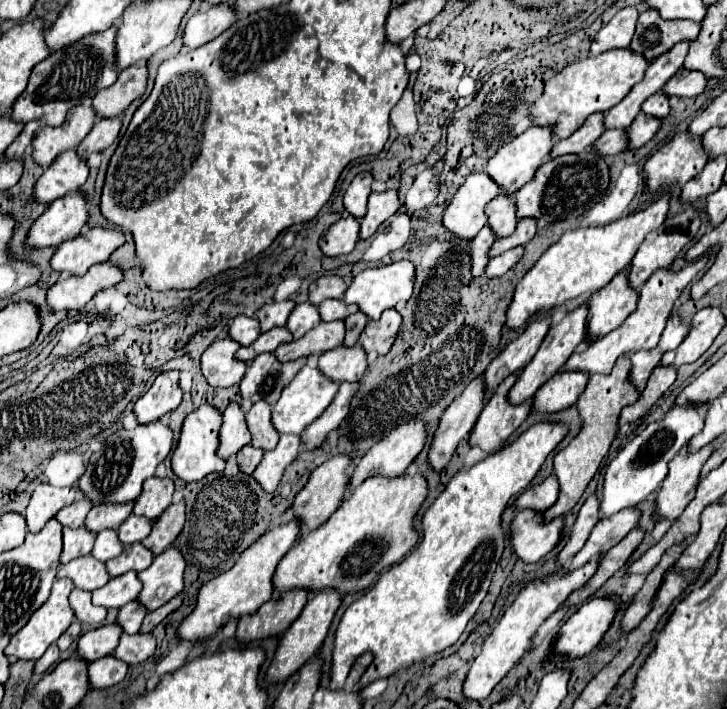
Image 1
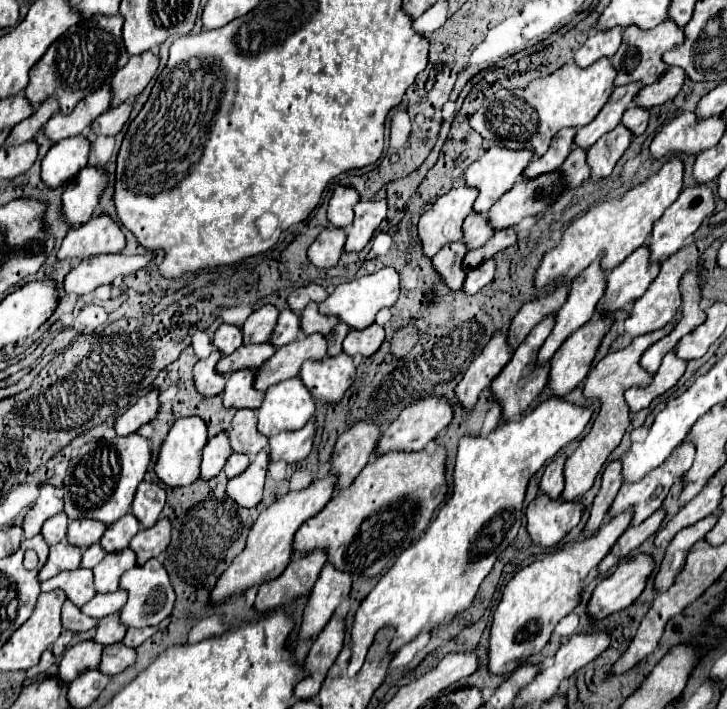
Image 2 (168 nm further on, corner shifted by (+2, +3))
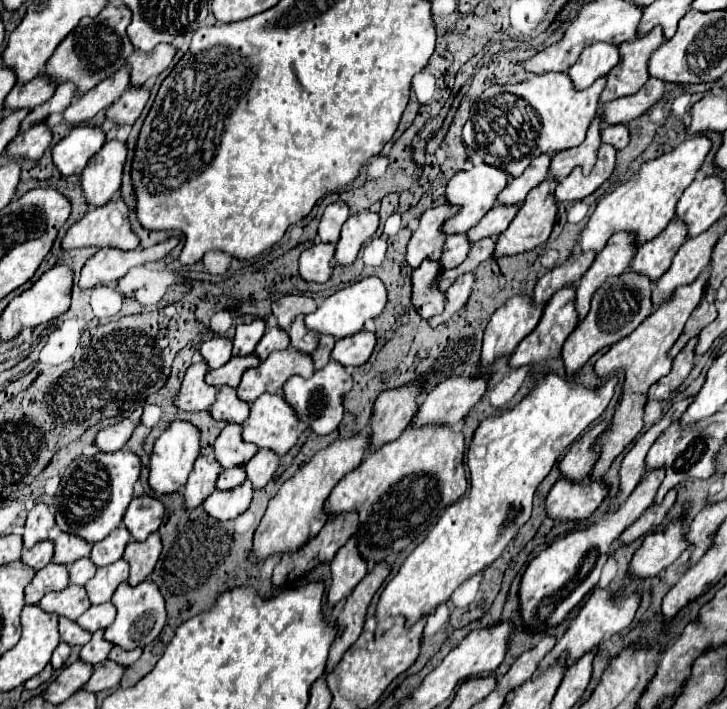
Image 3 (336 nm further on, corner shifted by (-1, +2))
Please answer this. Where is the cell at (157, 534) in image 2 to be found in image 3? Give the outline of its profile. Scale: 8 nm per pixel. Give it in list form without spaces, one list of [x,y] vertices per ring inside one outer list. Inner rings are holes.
[[[150,534],[144,542],[130,542],[124,552],[124,560],[130,564],[130,582],[138,584],[142,582],[156,566],[158,558],[162,554],[162,540],[160,534]]]

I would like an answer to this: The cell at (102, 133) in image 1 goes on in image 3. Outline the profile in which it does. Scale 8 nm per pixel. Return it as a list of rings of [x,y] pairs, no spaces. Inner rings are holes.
[[[146,86],[128,88],[122,94],[122,98],[118,98],[118,102],[114,102],[106,110],[106,120],[114,122],[118,126],[122,126],[122,124],[132,126],[136,122],[136,118],[140,116],[140,112],[144,110],[148,98],[150,98],[150,90]]]

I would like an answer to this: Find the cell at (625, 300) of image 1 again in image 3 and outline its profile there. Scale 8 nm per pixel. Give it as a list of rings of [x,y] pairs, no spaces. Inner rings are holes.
[[[670,222],[664,232],[660,232],[656,238],[636,250],[636,258],[630,264],[630,272],[642,274],[656,282],[662,274],[666,274],[672,264],[672,258],[676,256],[684,240],[686,226],[682,226],[682,222]]]

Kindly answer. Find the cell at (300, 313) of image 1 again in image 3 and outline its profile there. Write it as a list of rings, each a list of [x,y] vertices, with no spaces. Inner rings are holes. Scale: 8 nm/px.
[[[270,326],[270,328],[266,330],[266,334],[262,336],[262,340],[258,342],[254,354],[256,354],[260,360],[266,360],[270,352],[274,352],[274,350],[284,350],[284,348],[288,348],[288,346],[290,346],[290,336],[288,336],[288,332],[282,330],[282,328],[278,328],[278,326]]]

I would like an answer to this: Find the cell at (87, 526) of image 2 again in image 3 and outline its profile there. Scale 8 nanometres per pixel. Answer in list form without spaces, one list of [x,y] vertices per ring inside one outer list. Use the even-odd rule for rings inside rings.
[[[62,532],[54,540],[54,560],[56,562],[72,564],[82,556],[90,556],[90,550],[92,550],[92,544],[76,534]]]

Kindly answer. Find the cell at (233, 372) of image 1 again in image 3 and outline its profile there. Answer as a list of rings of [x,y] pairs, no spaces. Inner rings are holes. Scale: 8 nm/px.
[[[200,360],[186,370],[180,394],[174,400],[178,408],[188,410],[188,412],[208,410],[216,402],[216,388],[204,382],[206,372],[208,372],[206,360]]]

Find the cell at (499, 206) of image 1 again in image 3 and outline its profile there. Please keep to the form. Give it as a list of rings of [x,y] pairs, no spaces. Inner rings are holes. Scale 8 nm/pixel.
[[[450,234],[446,238],[446,246],[444,246],[444,254],[442,254],[442,268],[454,268],[460,262],[464,262],[464,258],[470,252],[470,240],[466,238],[466,234]]]

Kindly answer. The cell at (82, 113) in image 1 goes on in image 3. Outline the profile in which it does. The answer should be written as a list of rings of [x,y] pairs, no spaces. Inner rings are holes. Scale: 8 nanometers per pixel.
[[[122,68],[112,78],[106,78],[106,82],[100,82],[98,86],[94,86],[94,90],[88,90],[84,96],[76,98],[62,114],[64,120],[72,126],[86,124],[98,112],[112,106],[112,102],[116,102],[122,96],[122,92],[128,88],[128,84],[130,84],[130,72],[128,72],[128,68]]]

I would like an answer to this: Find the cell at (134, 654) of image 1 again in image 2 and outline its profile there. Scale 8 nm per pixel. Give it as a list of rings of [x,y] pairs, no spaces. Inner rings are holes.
[[[115,643],[115,645],[109,645],[103,649],[103,655],[101,655],[101,663],[99,663],[99,671],[103,675],[117,675],[121,671],[125,671],[129,665],[133,665],[137,659],[137,653],[135,649],[129,649],[121,643]]]

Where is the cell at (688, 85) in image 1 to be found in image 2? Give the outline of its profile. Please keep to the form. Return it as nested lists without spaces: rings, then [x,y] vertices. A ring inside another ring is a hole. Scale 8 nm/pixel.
[[[667,67],[665,73],[659,77],[659,81],[639,89],[639,93],[635,95],[635,105],[643,107],[643,109],[651,109],[655,105],[667,103],[681,91],[683,81],[685,81],[685,71],[683,69]]]

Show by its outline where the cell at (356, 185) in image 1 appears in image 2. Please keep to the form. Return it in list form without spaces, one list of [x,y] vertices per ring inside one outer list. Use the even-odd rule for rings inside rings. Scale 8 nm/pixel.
[[[337,187],[329,199],[327,219],[333,227],[345,229],[353,221],[353,207],[359,203],[359,195],[351,187]]]

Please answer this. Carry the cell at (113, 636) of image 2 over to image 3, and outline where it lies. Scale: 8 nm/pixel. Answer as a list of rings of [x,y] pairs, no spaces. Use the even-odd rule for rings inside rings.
[[[96,630],[92,634],[92,640],[80,650],[80,658],[88,664],[98,664],[108,658],[110,650],[112,650],[112,642],[108,644],[108,640],[104,638],[104,630]]]

